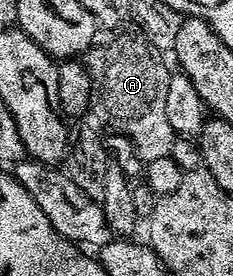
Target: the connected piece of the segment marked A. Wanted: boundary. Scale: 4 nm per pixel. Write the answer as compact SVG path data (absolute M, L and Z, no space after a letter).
M129 29L97 34L85 52L83 62L99 103L101 99L102 109L121 126L120 134L133 143L135 155L146 164L155 161L155 157L170 154L175 138L165 112L170 72L165 71L162 56L146 38L125 30Z

